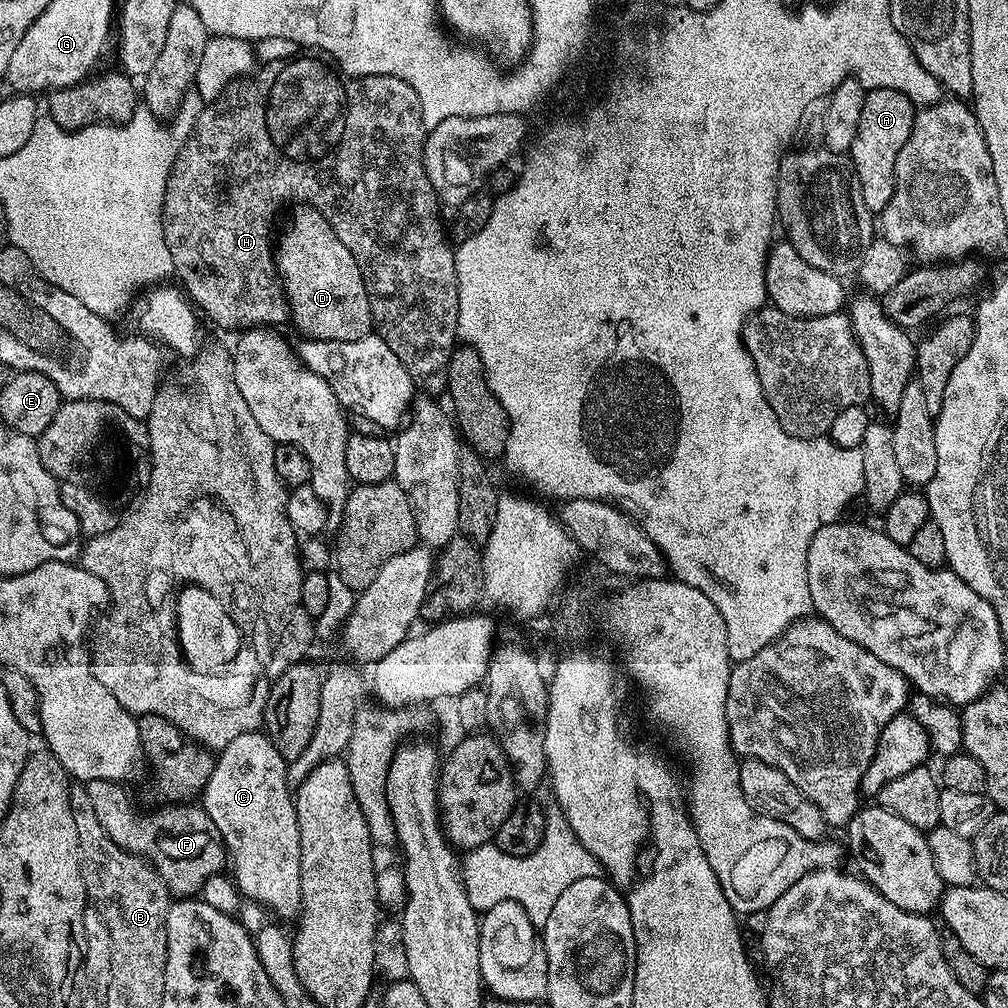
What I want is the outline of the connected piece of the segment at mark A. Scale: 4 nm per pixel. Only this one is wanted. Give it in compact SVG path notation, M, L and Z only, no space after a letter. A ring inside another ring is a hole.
M874 88L864 93L862 118L858 118L858 134L854 134L850 159L862 190L862 202L866 202L873 214L883 212L894 194L894 164L898 162L898 150L910 138L917 111L917 105L898 90Z

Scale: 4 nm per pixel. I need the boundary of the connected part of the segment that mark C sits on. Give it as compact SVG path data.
M260 730L242 734L238 741L239 748L240 756L233 758L232 768L217 766L210 774L202 793L202 807L214 826L218 826L218 834L222 834L230 875L241 897L269 908L274 915L281 916L276 917L281 921L295 921L302 906L302 846L294 788L288 783L289 761L278 754L271 736Z

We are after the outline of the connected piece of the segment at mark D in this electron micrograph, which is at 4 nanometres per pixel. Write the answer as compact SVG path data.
M296 206L291 209L292 217L284 224L284 229L279 229L278 239L274 244L276 253L276 270L280 274L280 282L284 285L284 297L288 300L288 314L290 324L293 324L298 331L308 340L333 340L334 342L354 342L358 338L366 338L373 331L372 327L372 311L370 310L370 298L368 291L364 285L364 279L360 273L360 268L356 265L354 254L350 254L350 250L346 250L346 246L342 246L342 238L338 238L338 234L330 226L330 222L319 212L318 209L311 206Z

